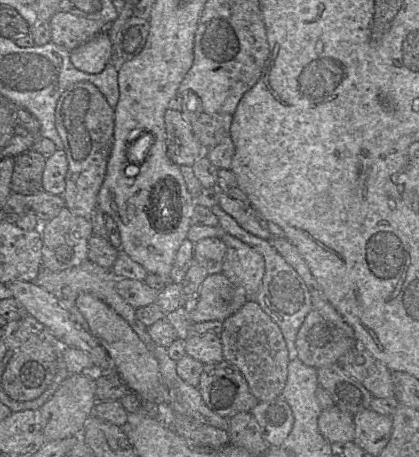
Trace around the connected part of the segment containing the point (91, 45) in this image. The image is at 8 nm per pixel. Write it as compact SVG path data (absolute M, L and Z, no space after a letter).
M104 30L70 52L72 64L80 71L100 73L112 57L112 41Z

